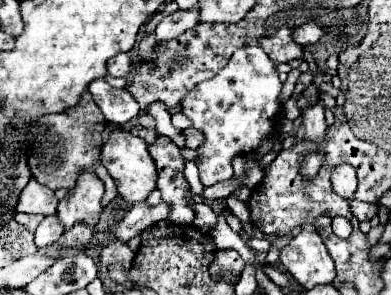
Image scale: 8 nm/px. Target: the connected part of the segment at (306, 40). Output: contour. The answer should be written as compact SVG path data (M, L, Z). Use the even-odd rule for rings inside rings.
M307 22L307 24L299 26L299 28L295 28L291 38L293 38L297 44L307 46L307 44L315 44L315 42L319 42L319 38L321 38L321 36L323 36L321 26L319 26L319 24L315 24L315 22Z

